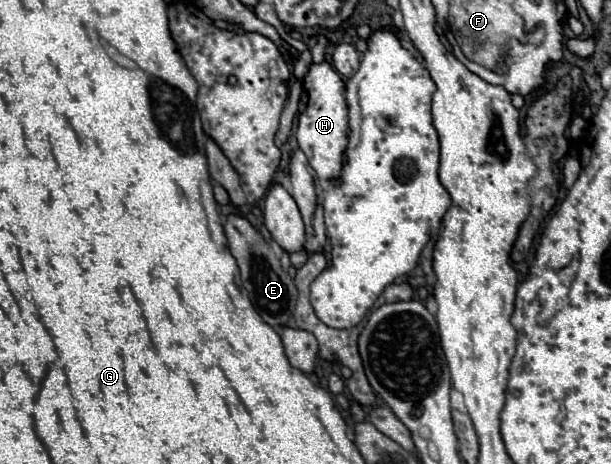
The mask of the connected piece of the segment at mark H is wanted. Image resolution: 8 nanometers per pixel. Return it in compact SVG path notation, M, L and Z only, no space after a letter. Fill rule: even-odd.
M319 63L311 65L309 73L302 81L303 95L299 103L299 129L297 143L299 149L309 159L309 165L315 169L319 179L331 181L337 179L343 169L343 153L347 149L347 101L345 101L345 83L341 75L329 65Z

